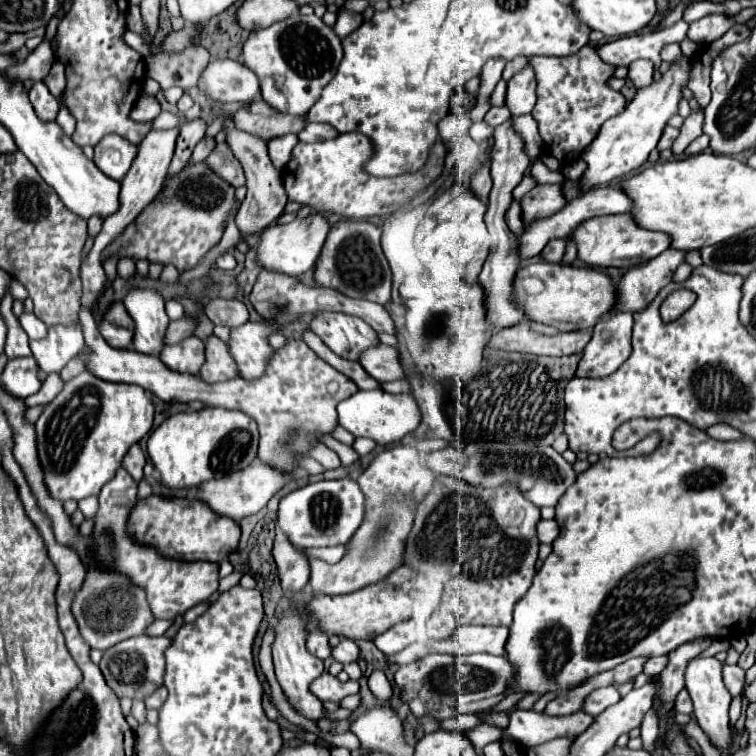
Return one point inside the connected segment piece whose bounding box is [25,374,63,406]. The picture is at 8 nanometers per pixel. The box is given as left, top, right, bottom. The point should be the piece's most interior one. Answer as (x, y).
(52, 386)

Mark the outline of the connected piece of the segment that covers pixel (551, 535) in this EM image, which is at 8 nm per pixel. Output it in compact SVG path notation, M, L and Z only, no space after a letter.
M541 520L537 534L543 544L551 544L559 536L559 524L555 520Z

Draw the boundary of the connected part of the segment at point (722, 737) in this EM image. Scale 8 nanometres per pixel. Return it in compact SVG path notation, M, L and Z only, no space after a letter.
M699 658L691 660L687 666L687 676L685 676L685 686L687 692L693 700L695 706L695 718L701 730L707 734L709 742L721 750L727 750L733 744L735 732L729 726L729 704L731 704L731 694L727 692L723 678L721 678L723 664L717 658Z

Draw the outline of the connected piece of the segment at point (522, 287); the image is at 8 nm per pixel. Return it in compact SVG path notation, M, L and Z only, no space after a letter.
M537 262L517 270L513 278L513 296L515 304L531 322L555 326L559 332L591 330L601 316L613 310L615 284L609 276L591 268Z

